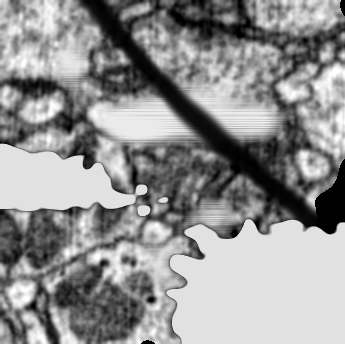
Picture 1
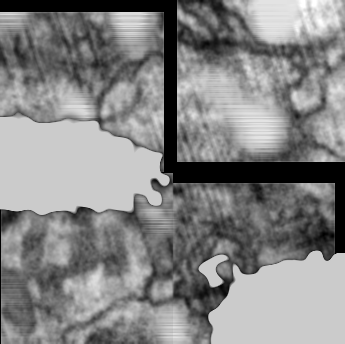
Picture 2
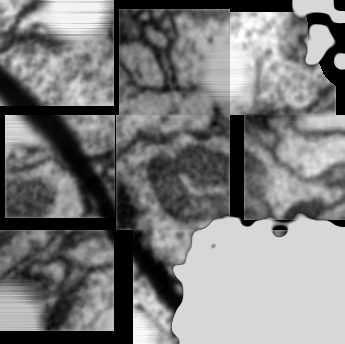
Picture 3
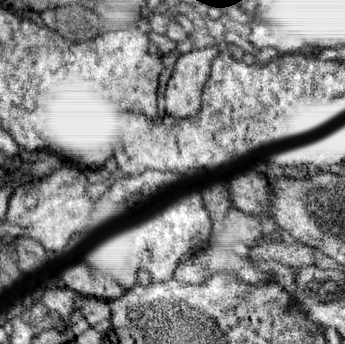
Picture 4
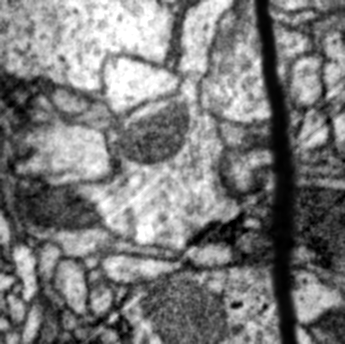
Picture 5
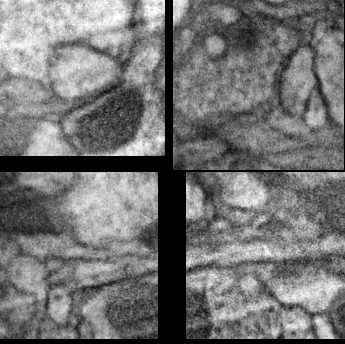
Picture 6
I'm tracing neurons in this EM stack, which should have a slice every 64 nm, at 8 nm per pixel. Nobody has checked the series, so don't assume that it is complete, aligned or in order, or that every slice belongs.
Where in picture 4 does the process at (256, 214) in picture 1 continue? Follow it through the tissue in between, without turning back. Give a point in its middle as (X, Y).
(250, 193)

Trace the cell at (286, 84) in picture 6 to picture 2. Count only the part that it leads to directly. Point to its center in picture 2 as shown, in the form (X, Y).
(306, 98)

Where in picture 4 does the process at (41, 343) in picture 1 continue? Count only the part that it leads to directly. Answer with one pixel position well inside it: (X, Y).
(92, 341)

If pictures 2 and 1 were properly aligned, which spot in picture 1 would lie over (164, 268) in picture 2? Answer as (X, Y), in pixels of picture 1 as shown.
(161, 208)

